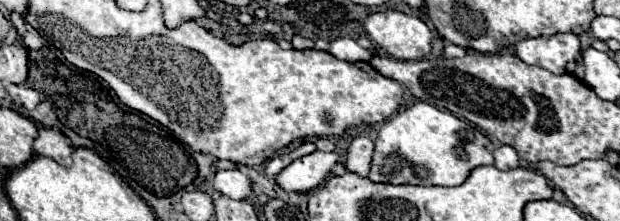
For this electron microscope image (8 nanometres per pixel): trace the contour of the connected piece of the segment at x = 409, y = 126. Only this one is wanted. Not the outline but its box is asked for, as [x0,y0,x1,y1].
[368,102,494,186]

